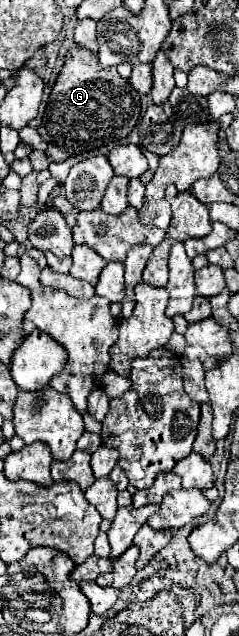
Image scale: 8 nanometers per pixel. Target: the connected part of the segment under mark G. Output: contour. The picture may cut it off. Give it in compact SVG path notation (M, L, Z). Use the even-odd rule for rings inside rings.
M73 47L69 49L65 67L49 95L49 103L37 131L49 145L47 157L51 161L65 161L73 155L89 153L125 139L137 125L139 113L141 95L133 91L131 83L123 79L115 67L103 69L89 49Z

